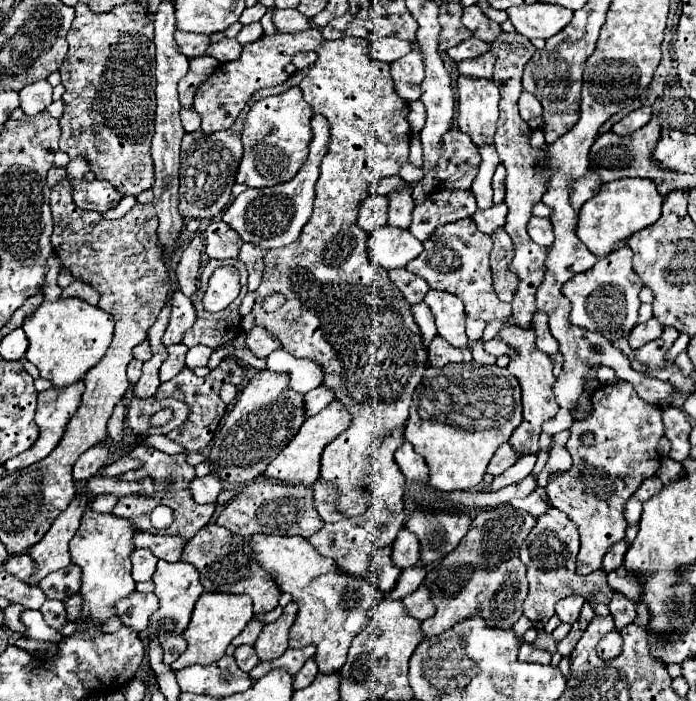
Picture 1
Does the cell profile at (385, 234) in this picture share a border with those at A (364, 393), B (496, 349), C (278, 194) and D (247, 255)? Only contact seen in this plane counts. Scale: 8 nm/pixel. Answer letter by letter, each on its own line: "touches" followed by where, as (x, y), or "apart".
A: touches (371, 258)
B: apart
C: apart
D: apart

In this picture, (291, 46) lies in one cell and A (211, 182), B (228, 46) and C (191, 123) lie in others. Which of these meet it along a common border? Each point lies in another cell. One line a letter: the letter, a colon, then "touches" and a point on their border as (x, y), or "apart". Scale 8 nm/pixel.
A: touches (231, 124)
B: touches (235, 58)
C: touches (198, 114)

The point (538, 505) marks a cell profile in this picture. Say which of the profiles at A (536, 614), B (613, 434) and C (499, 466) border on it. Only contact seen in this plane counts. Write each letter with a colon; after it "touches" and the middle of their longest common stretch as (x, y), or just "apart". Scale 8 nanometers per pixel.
A: touches (543, 512)
B: touches (547, 497)
C: apart

